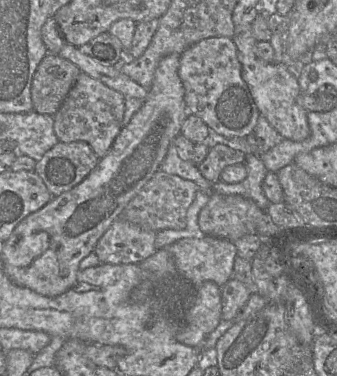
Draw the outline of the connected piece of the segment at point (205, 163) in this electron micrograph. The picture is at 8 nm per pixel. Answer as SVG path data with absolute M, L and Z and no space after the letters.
M225 144L211 145L206 158L197 166L211 183L220 180L222 171L230 165L245 163L246 154Z

